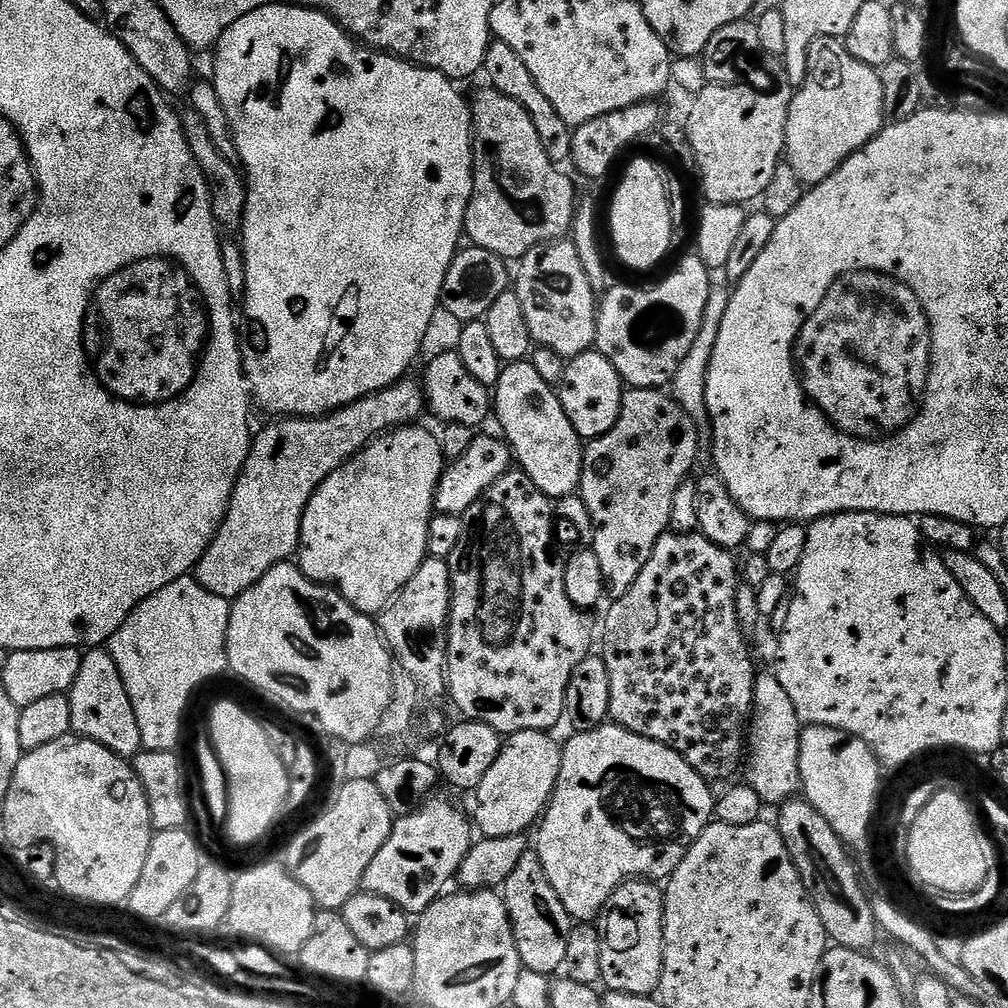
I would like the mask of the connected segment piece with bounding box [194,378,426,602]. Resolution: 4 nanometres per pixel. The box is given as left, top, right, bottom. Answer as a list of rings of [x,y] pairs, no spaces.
[[[405,378],[391,384],[381,392],[372,392],[353,404],[347,404],[326,416],[289,416],[276,418],[269,428],[257,431],[248,448],[248,457],[240,470],[240,476],[233,486],[228,509],[216,536],[210,542],[206,554],[196,563],[194,575],[198,583],[210,594],[218,594],[229,602],[241,596],[250,586],[258,583],[275,564],[291,561],[300,547],[300,522],[312,492],[338,466],[351,456],[361,452],[375,436],[390,432],[394,428],[411,425],[420,415],[425,415],[424,390],[412,378]]]

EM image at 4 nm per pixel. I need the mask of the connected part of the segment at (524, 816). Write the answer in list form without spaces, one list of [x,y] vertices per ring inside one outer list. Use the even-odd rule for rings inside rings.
[[[526,730],[516,732],[507,737],[500,745],[498,758],[494,758],[494,766],[490,766],[486,778],[476,788],[476,816],[474,812],[474,828],[484,838],[506,838],[507,836],[524,836],[527,828],[531,829],[543,817],[545,808],[552,798],[552,792],[558,782],[558,774],[562,766],[562,744],[548,732]]]

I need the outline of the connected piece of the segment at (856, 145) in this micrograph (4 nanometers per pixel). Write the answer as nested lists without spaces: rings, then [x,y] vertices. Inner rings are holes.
[[[820,36],[808,46],[808,77],[804,85],[788,102],[788,117],[784,126],[784,149],[787,167],[794,170],[801,185],[820,184],[841,164],[843,160],[864,147],[886,123],[882,110],[882,82],[875,68],[858,62],[845,50],[843,43],[834,36]]]

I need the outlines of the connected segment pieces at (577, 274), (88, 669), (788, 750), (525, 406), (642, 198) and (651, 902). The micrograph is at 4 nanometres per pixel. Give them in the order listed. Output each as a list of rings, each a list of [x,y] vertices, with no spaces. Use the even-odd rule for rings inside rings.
[[[561,238],[530,249],[525,256],[520,257],[518,267],[520,269],[514,272],[514,291],[533,341],[539,347],[554,350],[554,354],[565,358],[581,356],[583,352],[589,351],[596,342],[598,296],[588,281],[571,239]]]
[[[103,647],[83,653],[82,666],[78,666],[78,678],[74,678],[74,686],[66,695],[70,702],[72,732],[75,735],[98,742],[127,761],[142,751],[144,743],[138,730],[138,718],[134,718],[134,706],[130,706],[130,694],[126,694],[122,674],[118,674],[114,658]]]
[[[757,671],[754,682],[752,714],[746,725],[747,784],[765,805],[780,806],[801,791],[800,787],[800,733],[802,725],[794,710],[794,702],[786,695],[775,671]]]
[[[531,359],[505,363],[494,389],[494,420],[500,423],[503,439],[512,450],[519,471],[525,472],[534,486],[553,501],[573,495],[580,487],[584,448],[553,385],[542,382]]]
[[[648,160],[629,162],[628,169],[625,170],[624,177],[621,178],[620,185],[612,196],[612,205],[608,208],[608,228],[612,231],[612,244],[616,247],[616,256],[626,267],[644,272],[647,268],[663,262],[668,247],[674,243],[674,237],[670,222],[670,202],[666,198],[666,186],[662,182],[660,168],[657,165],[652,165]]]
[[[648,878],[625,880],[614,890],[598,920],[600,941],[602,942],[603,987],[610,992],[622,994],[653,995],[660,987],[662,966],[664,965],[664,893],[661,885]]]

